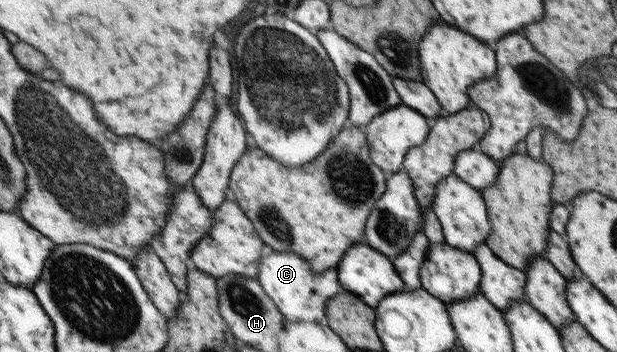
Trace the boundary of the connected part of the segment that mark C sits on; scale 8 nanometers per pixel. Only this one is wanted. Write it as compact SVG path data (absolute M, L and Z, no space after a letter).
M271 250L264 254L260 261L260 273L256 278L285 319L291 322L325 322L325 309L329 299L345 291L341 286L339 273L334 268L315 272L308 260L302 259L296 252L284 250Z

